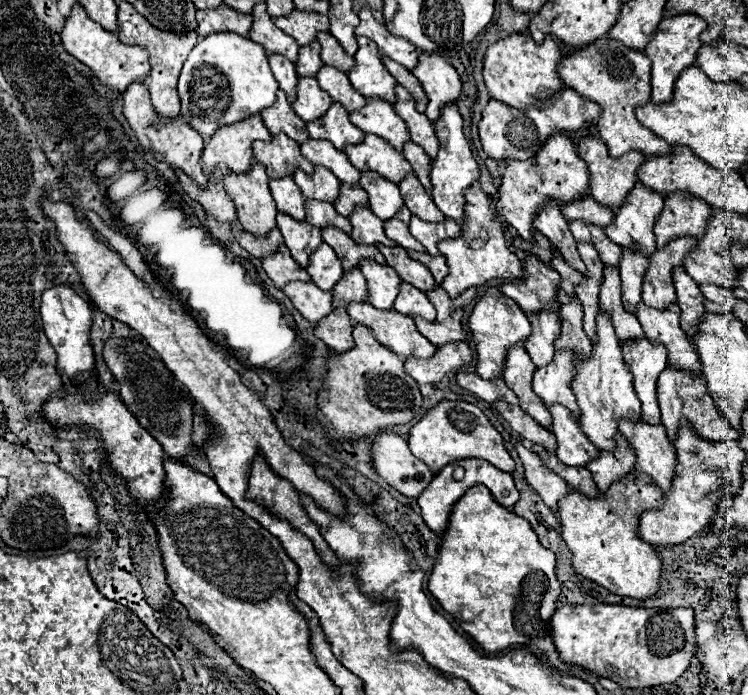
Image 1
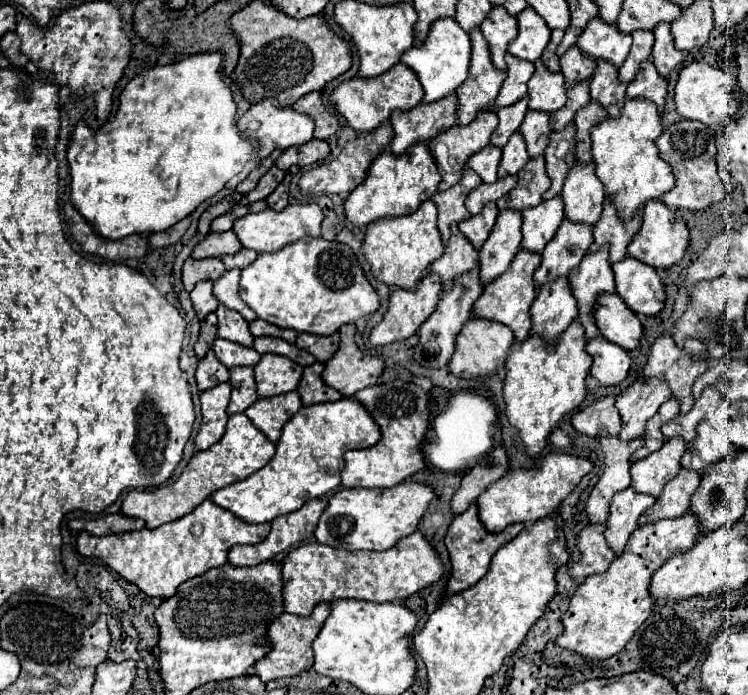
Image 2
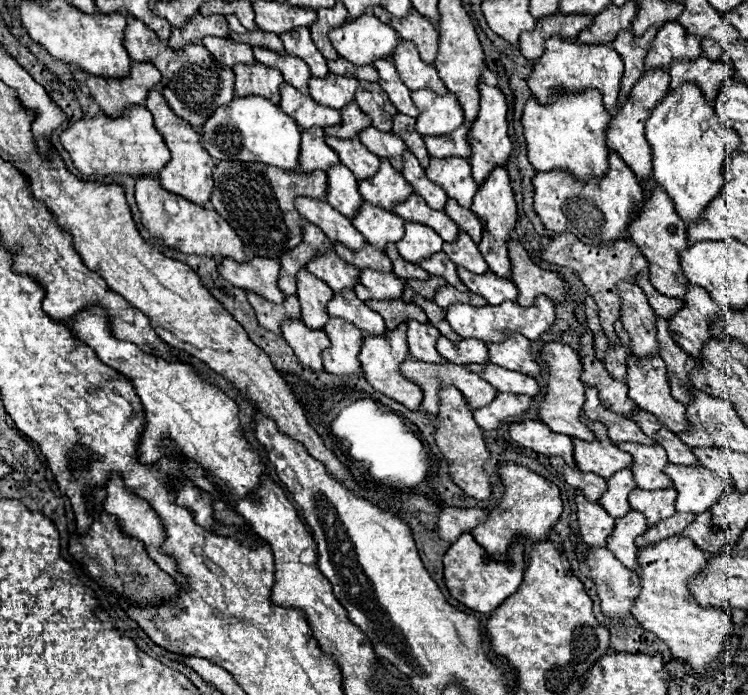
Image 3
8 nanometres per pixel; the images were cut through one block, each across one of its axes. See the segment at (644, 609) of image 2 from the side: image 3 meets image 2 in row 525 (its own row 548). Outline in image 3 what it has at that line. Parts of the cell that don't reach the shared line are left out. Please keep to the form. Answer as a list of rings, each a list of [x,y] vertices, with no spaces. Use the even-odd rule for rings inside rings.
[[[680,536],[648,546],[648,550],[638,550],[638,564],[642,592],[634,600],[632,616],[644,630],[654,632],[664,640],[676,658],[690,662],[694,672],[708,674],[710,664],[718,660],[732,632],[732,624],[724,618],[724,612],[700,606],[688,588],[688,580],[706,568],[708,554],[704,554],[690,538]]]

